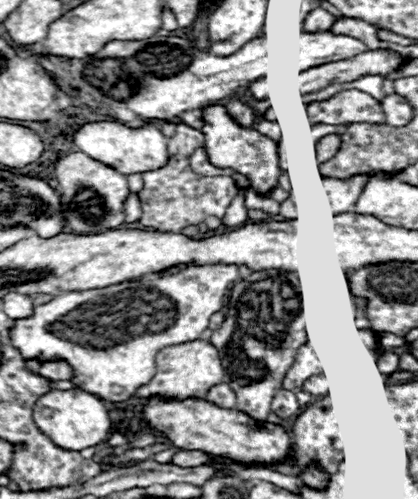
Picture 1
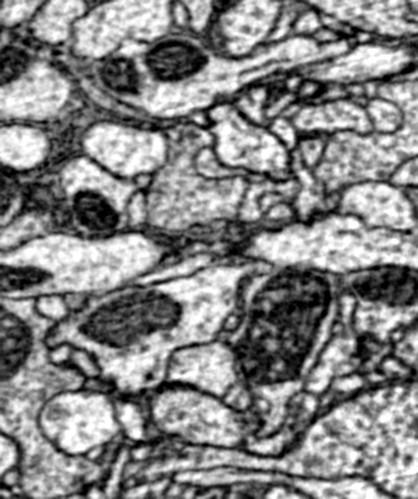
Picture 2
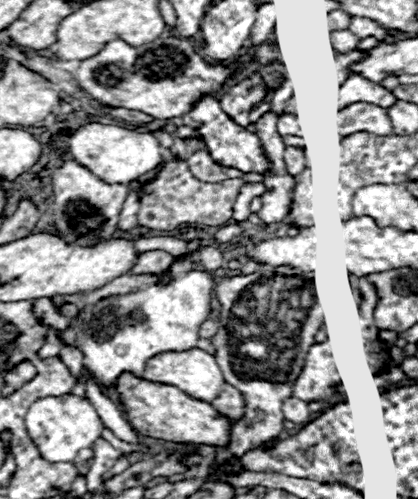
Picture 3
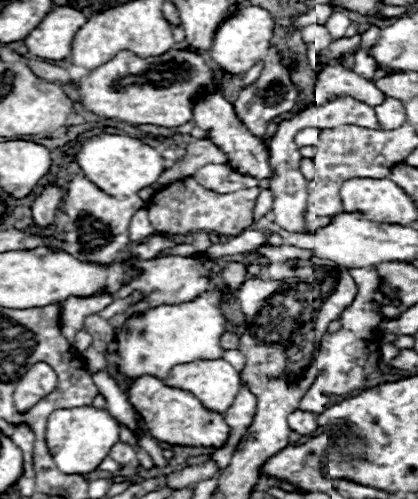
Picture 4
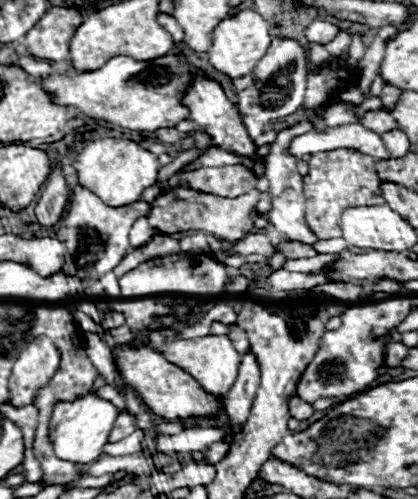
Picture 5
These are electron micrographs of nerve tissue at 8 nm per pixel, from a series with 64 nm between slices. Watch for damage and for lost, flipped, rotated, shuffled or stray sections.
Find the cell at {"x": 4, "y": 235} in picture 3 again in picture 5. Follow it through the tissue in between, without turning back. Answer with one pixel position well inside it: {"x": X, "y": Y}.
{"x": 52, "y": 205}

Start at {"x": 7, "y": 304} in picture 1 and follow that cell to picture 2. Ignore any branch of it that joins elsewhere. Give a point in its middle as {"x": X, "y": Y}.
{"x": 54, "y": 307}

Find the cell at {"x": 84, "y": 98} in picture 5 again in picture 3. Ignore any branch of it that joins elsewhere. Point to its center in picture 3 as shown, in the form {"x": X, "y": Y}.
{"x": 166, "y": 80}

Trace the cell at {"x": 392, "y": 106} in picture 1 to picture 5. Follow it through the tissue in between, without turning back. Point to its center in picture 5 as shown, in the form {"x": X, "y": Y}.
{"x": 397, "y": 143}

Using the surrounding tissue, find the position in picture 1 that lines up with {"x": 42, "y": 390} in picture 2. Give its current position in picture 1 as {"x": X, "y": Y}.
{"x": 28, "y": 391}

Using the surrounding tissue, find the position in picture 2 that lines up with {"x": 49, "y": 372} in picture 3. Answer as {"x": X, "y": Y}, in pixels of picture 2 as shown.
{"x": 65, "y": 370}

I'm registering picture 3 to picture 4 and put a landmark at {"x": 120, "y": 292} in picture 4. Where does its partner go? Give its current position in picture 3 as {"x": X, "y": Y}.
{"x": 102, "y": 284}

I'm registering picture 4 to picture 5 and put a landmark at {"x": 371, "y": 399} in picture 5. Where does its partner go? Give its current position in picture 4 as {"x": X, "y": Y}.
{"x": 370, "y": 403}

